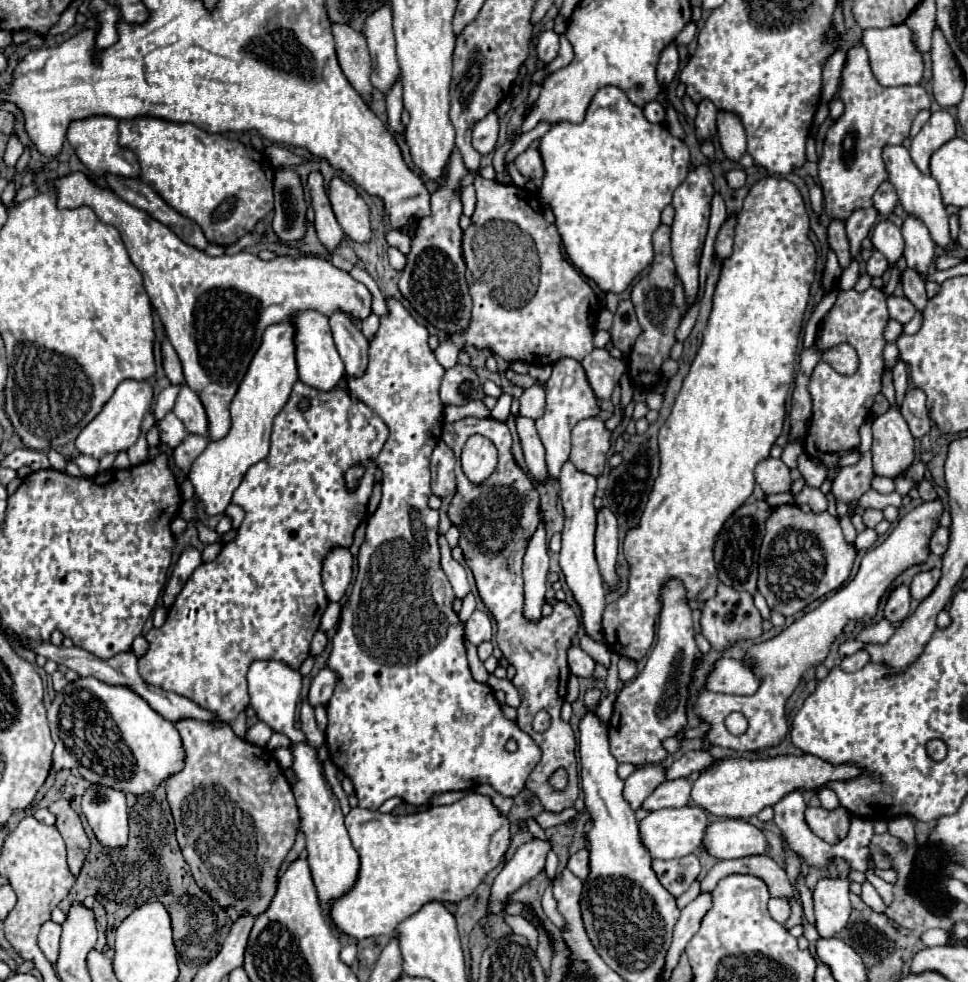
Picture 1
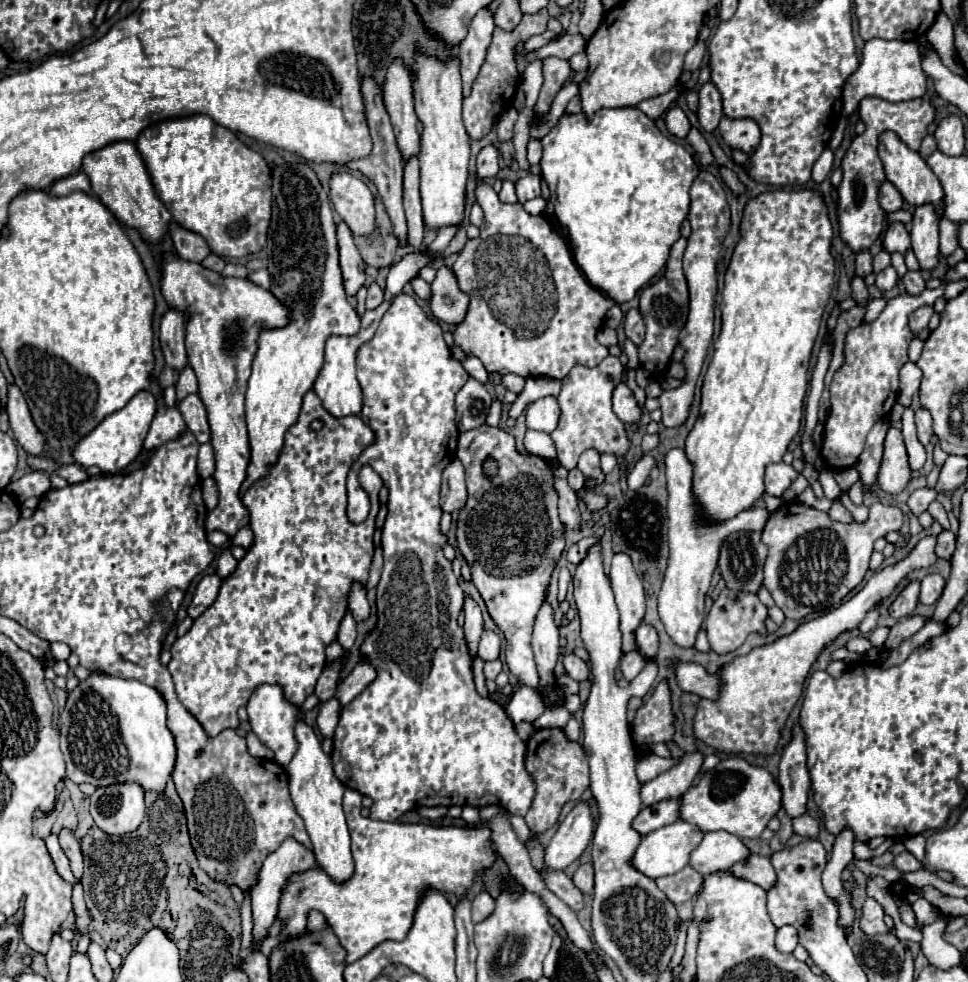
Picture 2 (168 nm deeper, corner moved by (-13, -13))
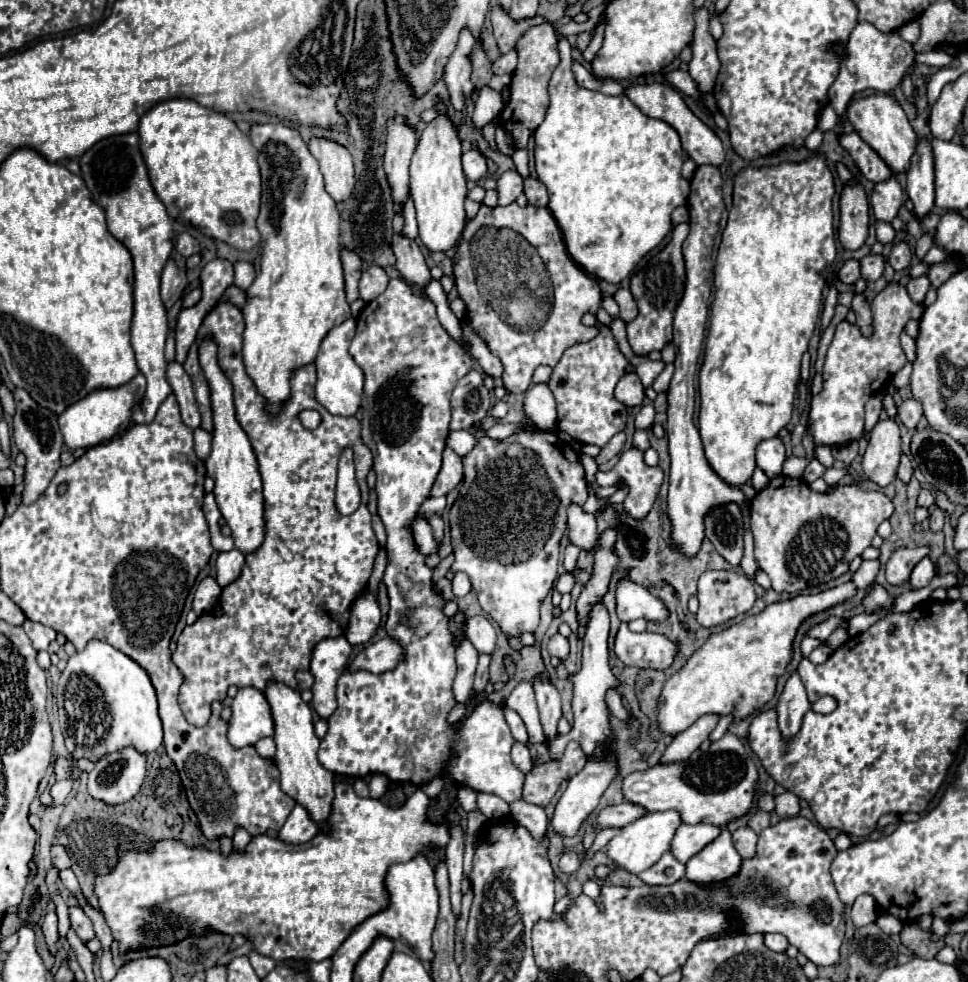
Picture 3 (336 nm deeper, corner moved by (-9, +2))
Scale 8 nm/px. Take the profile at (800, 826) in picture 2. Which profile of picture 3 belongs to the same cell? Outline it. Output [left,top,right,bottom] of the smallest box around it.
[774,791,800,817]

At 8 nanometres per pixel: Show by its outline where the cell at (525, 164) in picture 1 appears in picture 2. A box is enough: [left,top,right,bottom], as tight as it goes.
[516,174,540,204]

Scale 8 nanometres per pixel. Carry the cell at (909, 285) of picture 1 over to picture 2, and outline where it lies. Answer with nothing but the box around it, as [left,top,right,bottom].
[902,270,926,296]

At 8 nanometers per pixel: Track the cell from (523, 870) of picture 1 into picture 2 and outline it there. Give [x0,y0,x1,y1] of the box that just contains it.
[546,802,594,870]

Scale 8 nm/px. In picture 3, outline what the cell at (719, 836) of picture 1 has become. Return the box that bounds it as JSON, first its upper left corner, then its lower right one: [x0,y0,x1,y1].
[672,823,722,863]

